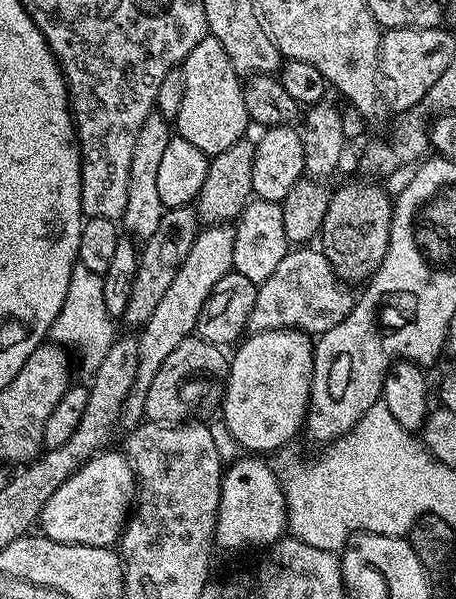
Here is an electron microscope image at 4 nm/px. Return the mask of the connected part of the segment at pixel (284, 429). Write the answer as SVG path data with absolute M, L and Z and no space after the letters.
M298 329L260 331L250 333L234 351L234 357L232 353L229 358L230 374L220 406L221 420L243 450L267 455L303 432L311 408L314 341L311 334Z

